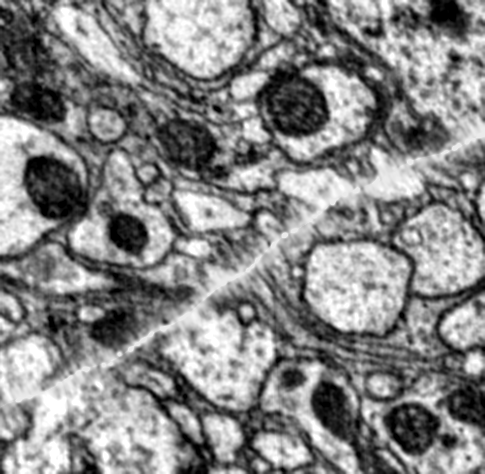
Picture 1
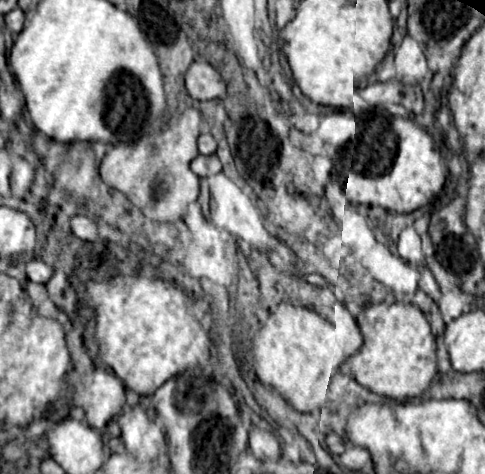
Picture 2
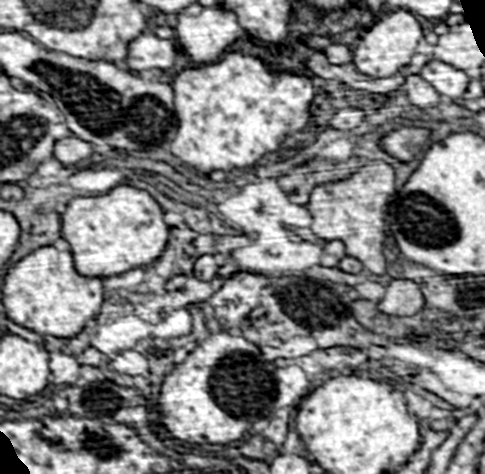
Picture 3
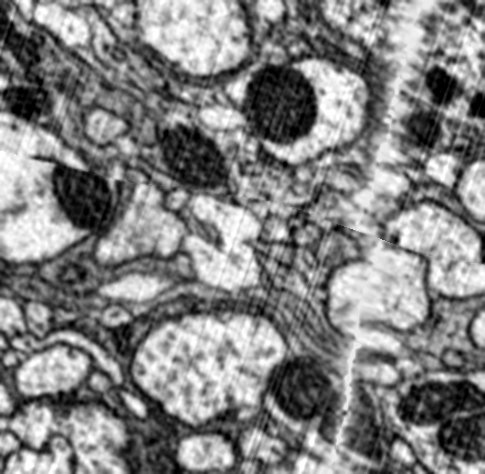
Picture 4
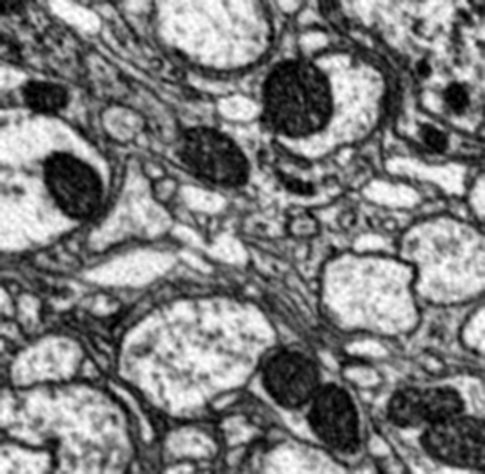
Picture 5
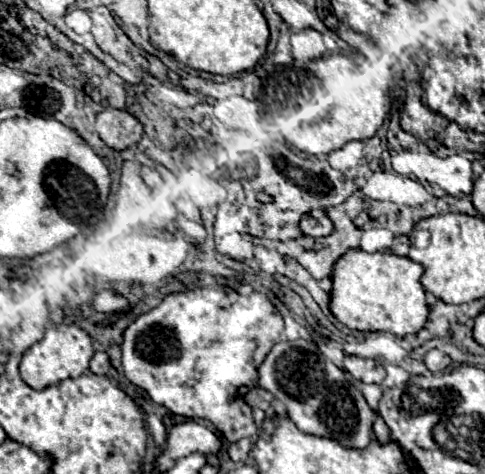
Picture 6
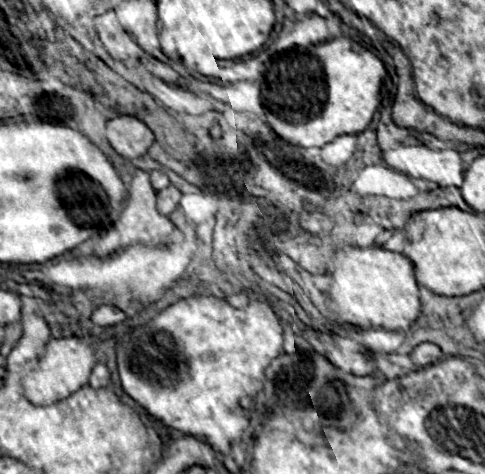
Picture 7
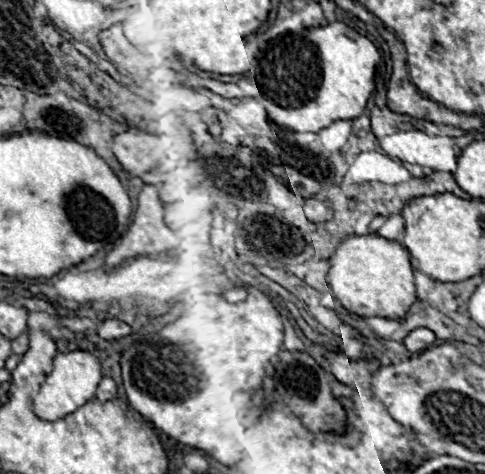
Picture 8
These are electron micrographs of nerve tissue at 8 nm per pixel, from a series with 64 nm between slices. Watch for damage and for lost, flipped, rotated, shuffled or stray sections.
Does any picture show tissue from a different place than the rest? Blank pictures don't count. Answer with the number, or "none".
none

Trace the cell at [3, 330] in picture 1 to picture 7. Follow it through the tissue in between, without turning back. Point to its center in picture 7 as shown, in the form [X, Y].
[4, 307]

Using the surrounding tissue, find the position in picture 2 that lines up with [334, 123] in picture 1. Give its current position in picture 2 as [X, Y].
[392, 183]

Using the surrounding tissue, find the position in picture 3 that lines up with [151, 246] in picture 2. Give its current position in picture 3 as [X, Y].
[295, 163]

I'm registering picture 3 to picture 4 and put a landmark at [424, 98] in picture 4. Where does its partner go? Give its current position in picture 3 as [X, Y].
[111, 429]

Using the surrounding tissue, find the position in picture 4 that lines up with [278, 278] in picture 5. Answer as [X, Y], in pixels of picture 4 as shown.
[290, 288]

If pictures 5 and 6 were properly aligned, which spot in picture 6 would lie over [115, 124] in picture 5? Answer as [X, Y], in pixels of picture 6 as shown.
[109, 128]

